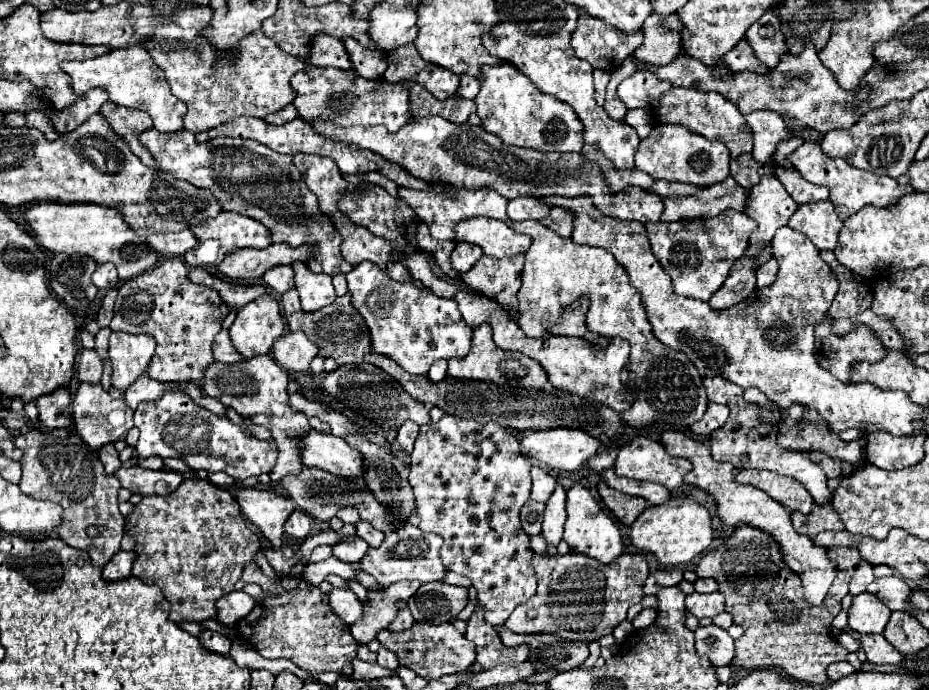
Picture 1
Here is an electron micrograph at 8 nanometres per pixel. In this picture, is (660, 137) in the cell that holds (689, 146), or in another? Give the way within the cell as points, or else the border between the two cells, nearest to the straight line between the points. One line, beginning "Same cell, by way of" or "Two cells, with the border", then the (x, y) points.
Same cell, by way of (674, 143)

